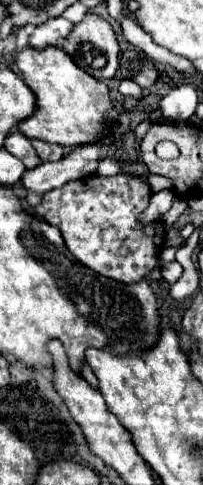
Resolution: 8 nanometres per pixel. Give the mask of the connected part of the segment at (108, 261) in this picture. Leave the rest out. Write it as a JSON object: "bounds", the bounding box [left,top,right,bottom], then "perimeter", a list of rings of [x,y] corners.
{"bounds":[34,174,164,284],"perimeter":[[[94,174],[44,194],[34,212],[62,232],[66,248],[84,266],[100,272],[100,276],[132,284],[154,270],[158,252],[164,246],[164,228],[158,222],[148,224],[144,230],[138,224],[138,216],[146,210],[148,202],[150,188],[142,180],[130,174],[116,174],[110,178]]]}

